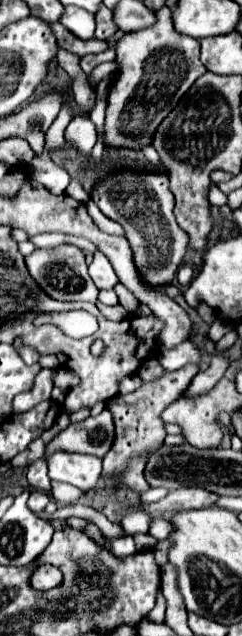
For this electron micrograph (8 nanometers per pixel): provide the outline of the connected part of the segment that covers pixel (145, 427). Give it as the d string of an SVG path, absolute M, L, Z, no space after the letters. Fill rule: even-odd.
M187 364L174 372L166 372L161 378L156 378L152 382L142 382L142 386L126 396L114 396L106 400L106 408L114 416L114 444L110 452L104 456L104 474L114 474L122 472L120 482L124 482L128 488L134 492L144 492L148 490L148 482L144 480L144 464L148 452L158 448L164 442L166 430L164 422L160 420L162 412L166 406L179 398L188 390L192 378L198 373L199 368L196 364Z

